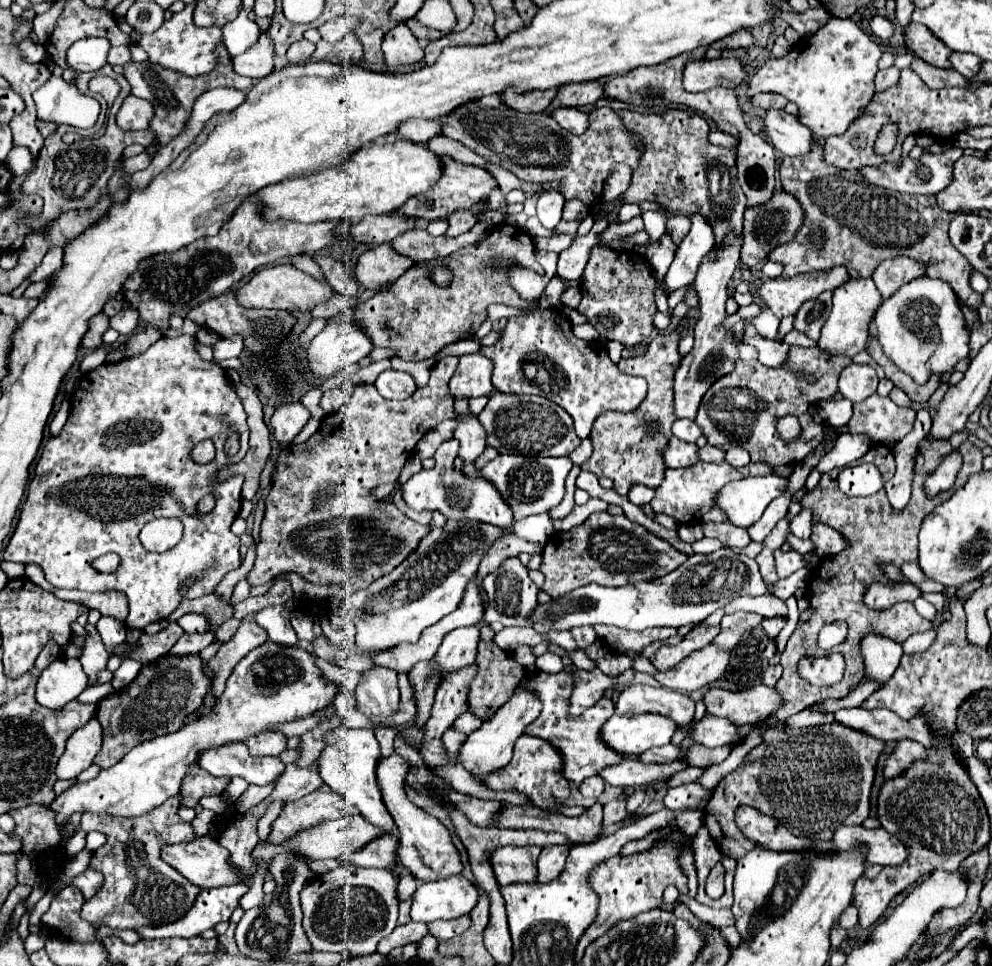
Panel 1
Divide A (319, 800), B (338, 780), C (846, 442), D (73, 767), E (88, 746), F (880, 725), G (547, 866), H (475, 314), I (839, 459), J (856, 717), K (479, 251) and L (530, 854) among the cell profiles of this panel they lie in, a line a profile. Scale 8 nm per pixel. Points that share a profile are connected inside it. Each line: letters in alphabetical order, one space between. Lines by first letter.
A
B
C I
D E
F J
G
H K
L

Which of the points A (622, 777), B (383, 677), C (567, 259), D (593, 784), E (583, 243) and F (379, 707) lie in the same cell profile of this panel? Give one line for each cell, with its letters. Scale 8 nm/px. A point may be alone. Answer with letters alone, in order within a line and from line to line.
A
B F
C E
D

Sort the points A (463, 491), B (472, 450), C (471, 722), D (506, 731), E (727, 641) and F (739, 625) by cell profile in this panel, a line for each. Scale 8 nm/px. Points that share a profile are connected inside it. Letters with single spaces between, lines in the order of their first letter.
A
B
C
D
E F

